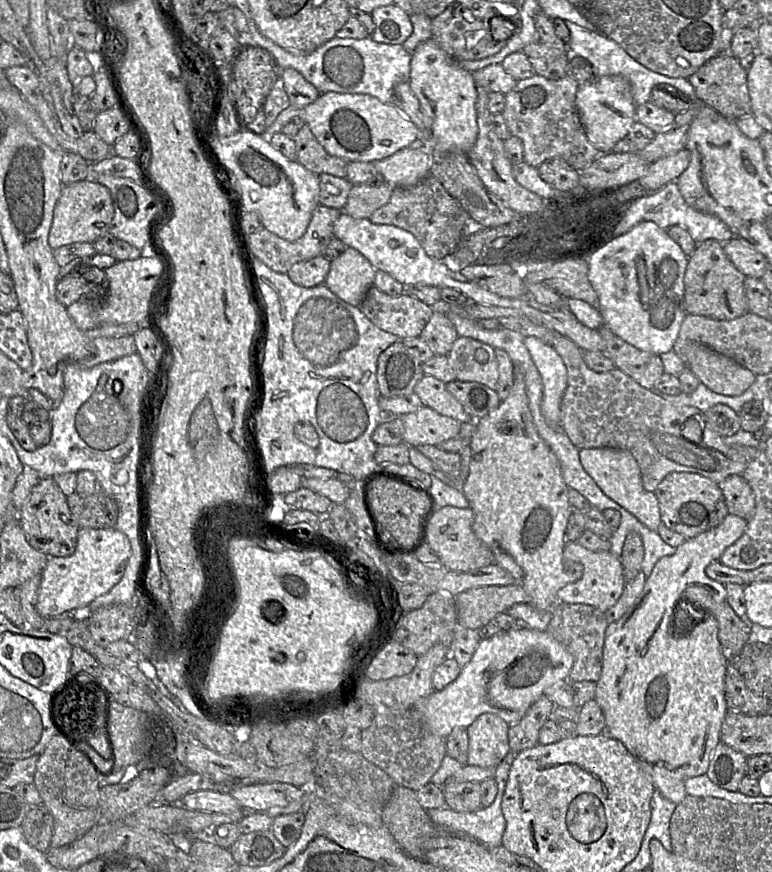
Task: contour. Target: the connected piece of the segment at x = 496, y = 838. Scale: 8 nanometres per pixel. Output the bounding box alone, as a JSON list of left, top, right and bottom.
[427,753,514,848]

